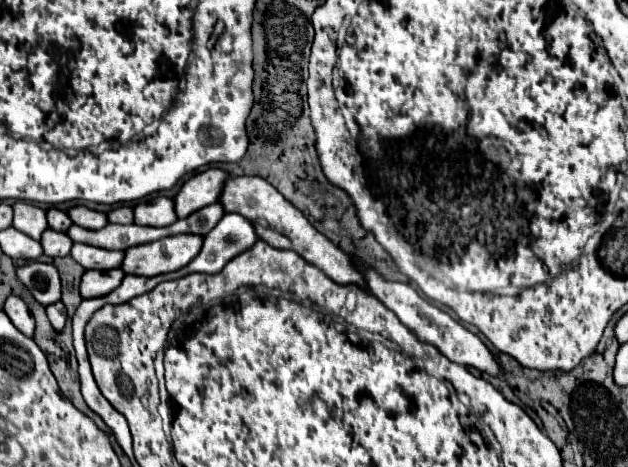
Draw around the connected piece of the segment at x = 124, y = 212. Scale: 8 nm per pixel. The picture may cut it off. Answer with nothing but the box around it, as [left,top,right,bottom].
[108,206,134,224]

